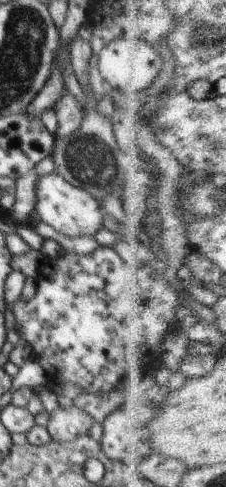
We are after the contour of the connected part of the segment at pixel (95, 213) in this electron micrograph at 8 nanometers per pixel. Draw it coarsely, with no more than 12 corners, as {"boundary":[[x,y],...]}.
{"boundary":[[56,171],[38,177],[34,211],[68,237],[112,235],[88,191]]}

